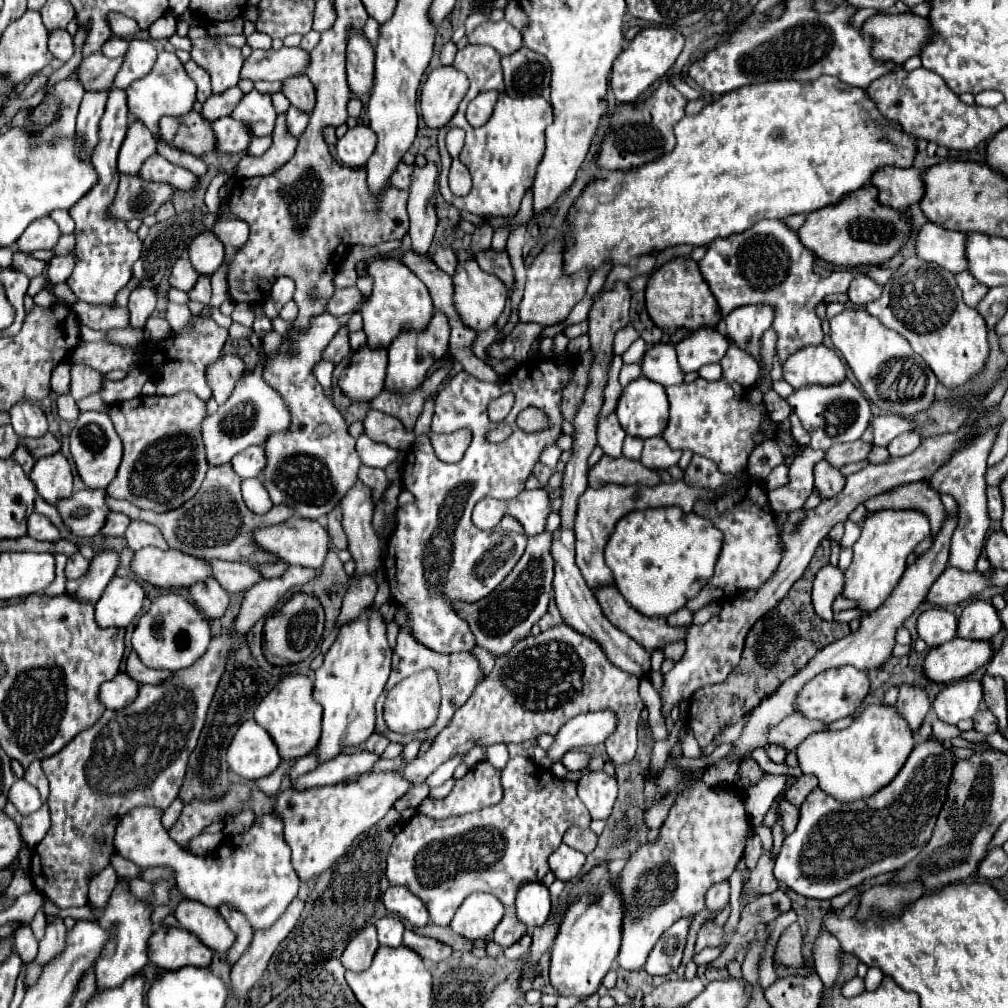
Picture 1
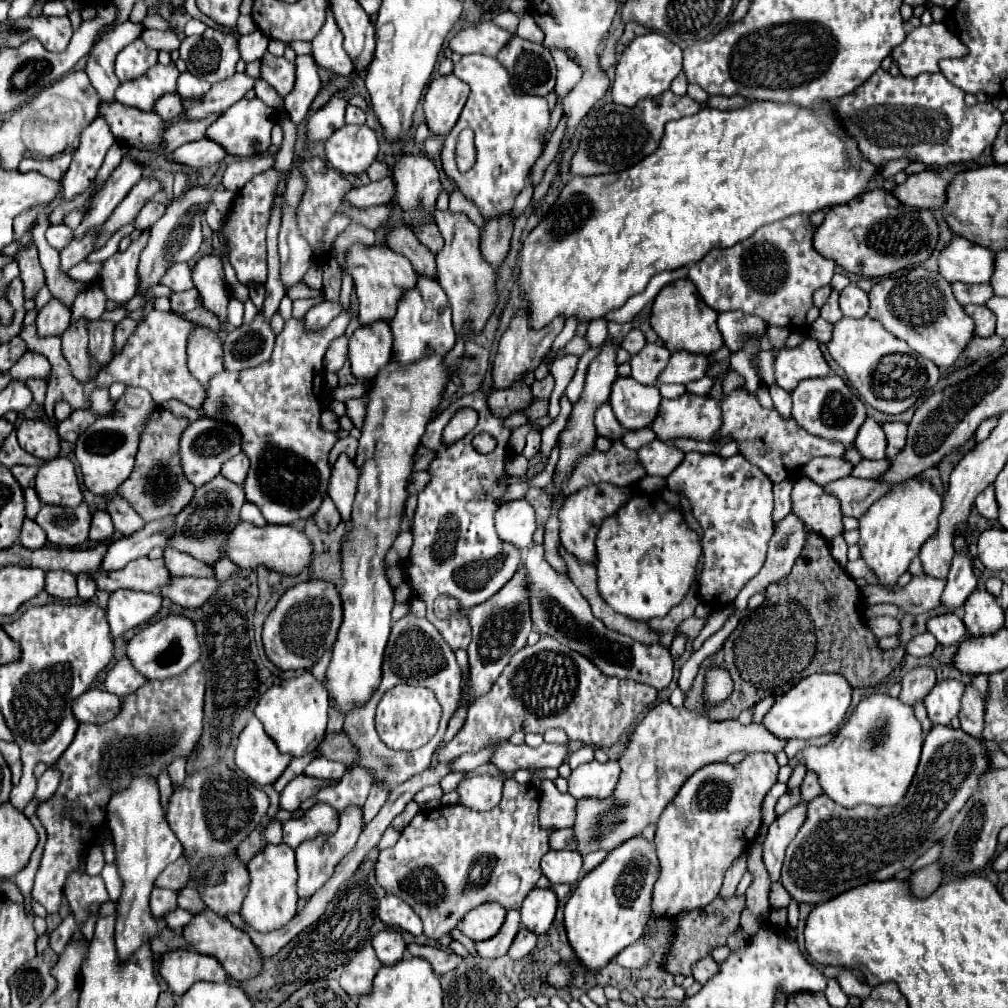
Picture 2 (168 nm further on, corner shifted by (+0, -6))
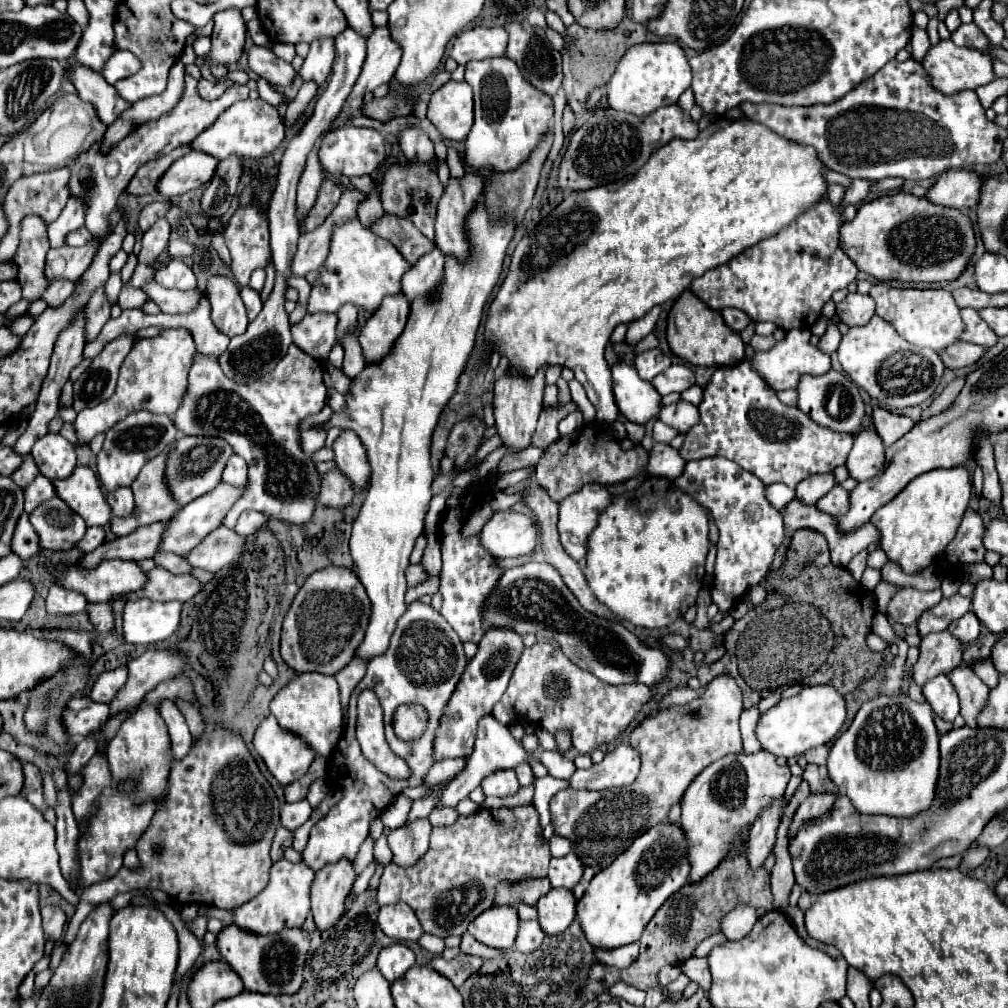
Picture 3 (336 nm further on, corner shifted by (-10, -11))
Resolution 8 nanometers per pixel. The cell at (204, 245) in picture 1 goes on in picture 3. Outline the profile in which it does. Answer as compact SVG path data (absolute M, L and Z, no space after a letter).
M210 276L206 296L212 304L214 326L226 336L238 336L248 326L246 308L240 298L240 290L234 280L226 276Z

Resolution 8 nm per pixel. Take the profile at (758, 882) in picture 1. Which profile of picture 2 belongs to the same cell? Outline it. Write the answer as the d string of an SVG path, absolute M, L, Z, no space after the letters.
M802 801L798 807L794 807L786 815L776 817L776 821L768 829L768 835L764 841L764 865L768 869L772 883L780 879L780 869L782 869L786 847L790 845L796 831L804 823L804 817L806 817L806 803Z

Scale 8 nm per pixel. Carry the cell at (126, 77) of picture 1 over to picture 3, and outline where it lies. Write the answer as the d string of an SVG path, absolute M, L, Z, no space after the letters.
M114 50L114 54L106 60L106 66L102 68L102 76L106 82L116 84L122 78L128 78L130 74L140 70L138 58L128 50Z

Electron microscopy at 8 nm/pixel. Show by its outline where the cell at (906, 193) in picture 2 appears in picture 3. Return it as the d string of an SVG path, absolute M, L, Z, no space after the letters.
M966 168L948 170L928 190L926 198L950 208L974 208L980 200L980 186L982 178L976 172L968 172Z

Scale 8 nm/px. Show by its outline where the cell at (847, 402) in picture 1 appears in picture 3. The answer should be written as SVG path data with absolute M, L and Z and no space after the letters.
M830 370L826 374L820 376L802 376L798 382L798 408L808 414L814 422L818 422L820 426L838 430L838 432L858 432L860 430L860 422L864 416L864 404L858 392L858 386L852 384L842 372Z

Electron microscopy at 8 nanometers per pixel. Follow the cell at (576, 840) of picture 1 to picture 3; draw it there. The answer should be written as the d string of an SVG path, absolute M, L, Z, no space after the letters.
M552 836L548 840L548 846L550 846L550 854L556 856L556 858L566 856L570 852L570 842L566 838L562 838L562 836Z

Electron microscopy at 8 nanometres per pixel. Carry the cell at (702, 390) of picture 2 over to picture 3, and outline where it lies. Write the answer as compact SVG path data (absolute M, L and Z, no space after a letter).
M692 386L690 390L684 390L680 394L680 398L686 400L686 402L690 402L690 404L694 404L694 406L698 406L700 400L702 400L702 388L700 386Z

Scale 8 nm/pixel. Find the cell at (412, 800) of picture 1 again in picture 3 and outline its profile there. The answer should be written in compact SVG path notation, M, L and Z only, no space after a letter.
M416 820L412 824L404 824L390 832L388 844L394 852L394 864L396 866L414 866L426 854L428 850L428 838L430 838L432 826L428 820Z

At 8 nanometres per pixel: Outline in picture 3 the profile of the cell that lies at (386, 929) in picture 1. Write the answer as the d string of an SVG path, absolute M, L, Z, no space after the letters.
M392 944L378 956L378 970L388 982L402 978L414 966L414 952L404 944Z

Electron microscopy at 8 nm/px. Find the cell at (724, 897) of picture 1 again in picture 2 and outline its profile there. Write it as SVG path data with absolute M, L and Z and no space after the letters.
M744 853L742 857L738 857L738 859L732 863L732 867L726 871L726 877L724 877L724 883L722 883L722 889L720 889L718 897L732 897L734 891L736 891L738 881L740 881L742 875L744 875L744 871L746 871L746 853Z

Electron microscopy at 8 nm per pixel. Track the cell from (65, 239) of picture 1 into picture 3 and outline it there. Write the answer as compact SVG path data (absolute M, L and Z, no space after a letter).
M56 280L56 282L52 282L52 284L46 288L46 294L42 294L42 300L44 300L50 308L56 308L56 306L60 306L72 292L74 292L74 284L72 284L72 282L68 282L68 280Z

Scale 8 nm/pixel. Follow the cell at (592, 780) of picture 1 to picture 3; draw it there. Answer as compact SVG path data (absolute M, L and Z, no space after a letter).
M620 744L608 752L600 764L592 764L588 770L576 770L570 776L570 788L580 790L604 790L628 786L640 772L640 754L630 744Z

